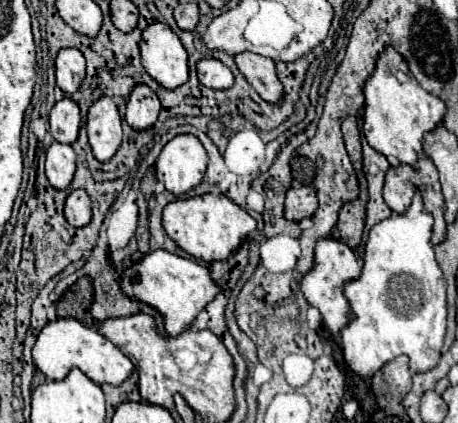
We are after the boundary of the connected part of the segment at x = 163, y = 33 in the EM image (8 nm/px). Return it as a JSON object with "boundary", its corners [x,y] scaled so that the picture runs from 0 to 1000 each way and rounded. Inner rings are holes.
{"boundary":[[[336,52],[310,76],[306,123],[319,170],[362,213],[384,213],[410,189],[410,128],[362,57]]]}

